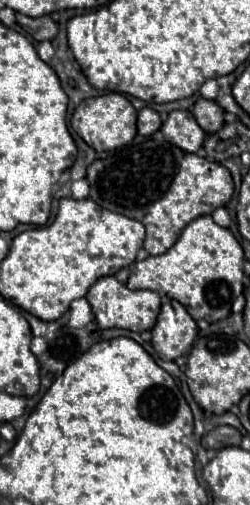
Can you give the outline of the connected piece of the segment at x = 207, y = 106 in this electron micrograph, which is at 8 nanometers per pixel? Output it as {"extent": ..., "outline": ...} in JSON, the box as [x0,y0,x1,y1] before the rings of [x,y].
{"extent":[193,98,225,134],"outline":[[[199,98],[193,106],[193,116],[197,120],[197,124],[207,132],[207,134],[215,134],[217,130],[221,130],[221,126],[225,124],[223,122],[223,108],[213,102],[213,100],[205,100],[205,98]]]}

